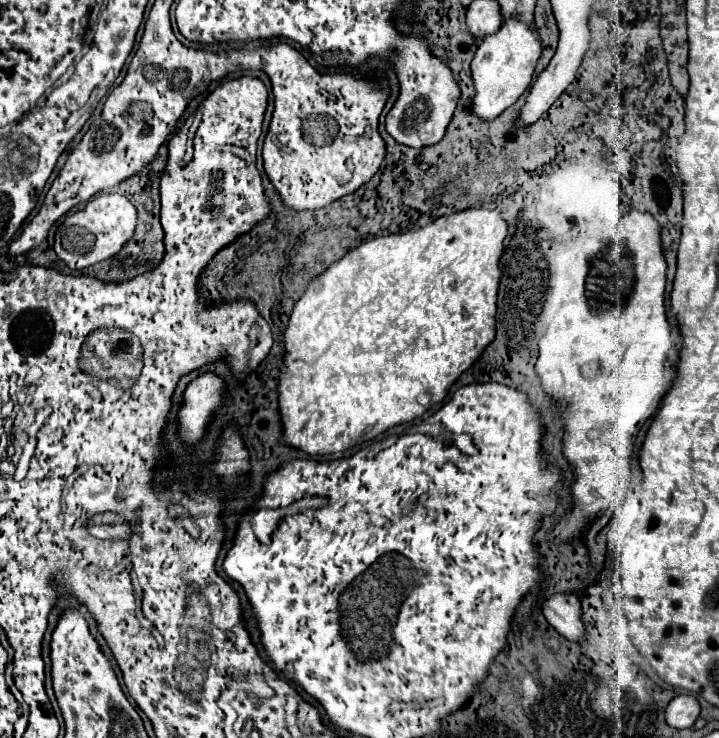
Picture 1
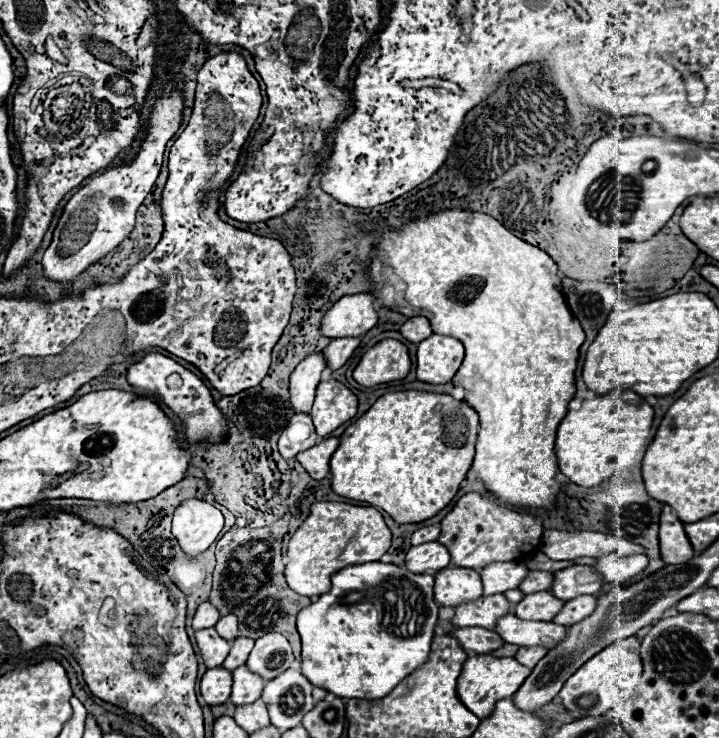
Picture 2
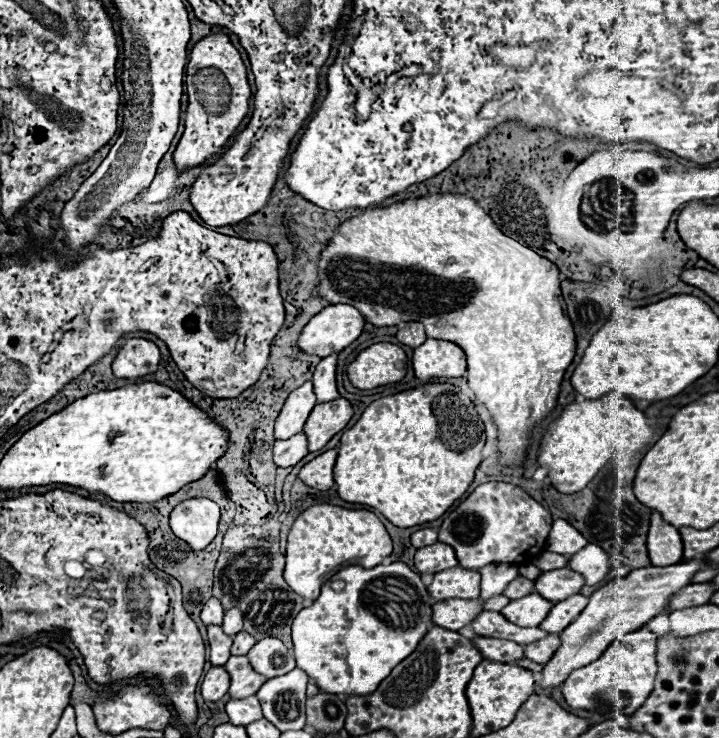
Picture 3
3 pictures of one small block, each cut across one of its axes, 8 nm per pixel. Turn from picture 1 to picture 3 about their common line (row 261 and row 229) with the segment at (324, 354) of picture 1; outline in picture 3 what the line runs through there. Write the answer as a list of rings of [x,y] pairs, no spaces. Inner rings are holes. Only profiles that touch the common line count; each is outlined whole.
[[[434,194],[426,198],[414,198],[404,200],[398,204],[392,204],[388,208],[368,208],[364,214],[354,216],[340,224],[336,234],[332,236],[326,250],[322,250],[318,260],[318,274],[320,274],[320,294],[330,304],[352,304],[356,306],[366,322],[374,326],[396,326],[400,322],[422,322],[426,326],[428,338],[436,340],[450,340],[458,344],[466,352],[468,360],[468,386],[476,394],[476,398],[490,410],[494,424],[498,426],[498,464],[502,466],[514,466],[524,464],[528,460],[528,446],[534,434],[534,428],[554,410],[560,384],[564,378],[566,368],[572,364],[572,358],[576,354],[576,340],[574,340],[574,328],[566,314],[562,290],[560,290],[560,278],[558,268],[544,256],[536,254],[532,248],[518,244],[516,240],[508,238],[498,230],[498,226],[492,222],[492,218],[478,206],[476,200],[460,196],[460,194]]]

